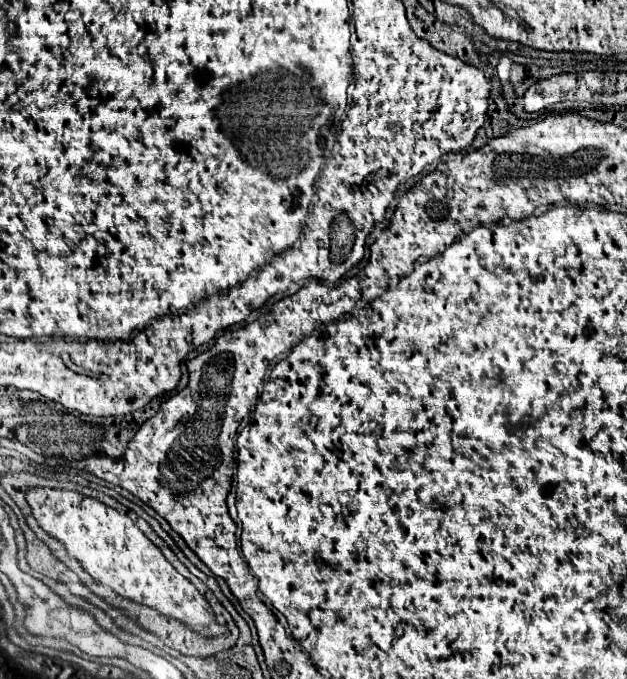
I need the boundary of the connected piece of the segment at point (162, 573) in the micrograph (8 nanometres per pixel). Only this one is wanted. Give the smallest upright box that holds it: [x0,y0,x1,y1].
[26,487,226,637]

